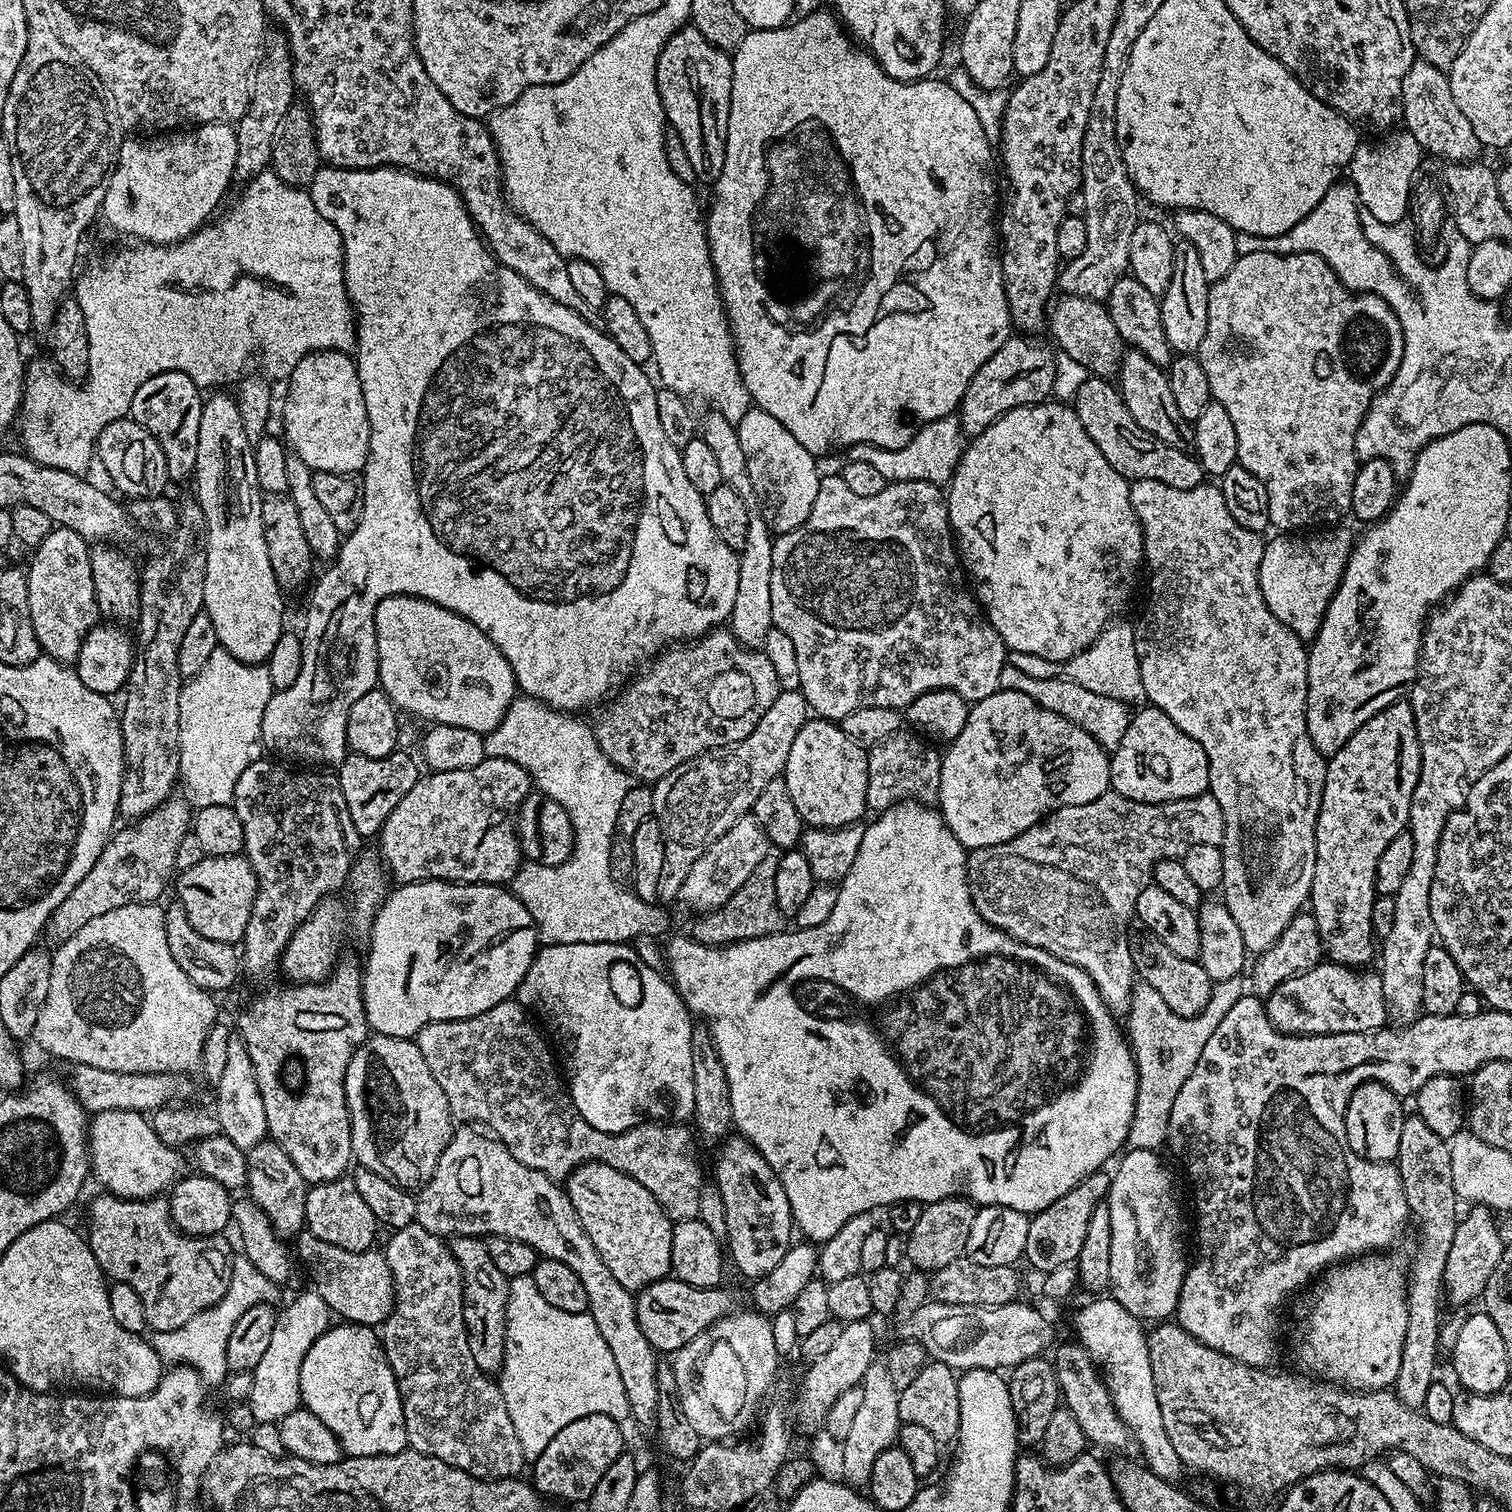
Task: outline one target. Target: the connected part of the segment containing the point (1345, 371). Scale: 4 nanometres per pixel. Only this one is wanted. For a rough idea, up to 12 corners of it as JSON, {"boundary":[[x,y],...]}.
{"boundary":[[1313,252],[1208,289],[1198,353],[1277,533],[1352,511],[1396,310]]}

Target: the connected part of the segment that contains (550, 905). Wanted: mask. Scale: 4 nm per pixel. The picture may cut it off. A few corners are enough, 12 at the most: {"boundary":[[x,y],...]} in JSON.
{"boundary":[[518,694],[484,736],[570,814],[558,866],[510,891],[544,944],[660,938],[667,910],[610,878],[634,787],[579,715]]}

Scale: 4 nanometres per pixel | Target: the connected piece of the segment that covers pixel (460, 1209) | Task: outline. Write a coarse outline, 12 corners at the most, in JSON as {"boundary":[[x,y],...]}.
{"boundary":[[453,1131],[415,1199],[441,1238],[504,1236],[566,1262],[655,1425],[658,1353],[567,1191],[495,1136]]}

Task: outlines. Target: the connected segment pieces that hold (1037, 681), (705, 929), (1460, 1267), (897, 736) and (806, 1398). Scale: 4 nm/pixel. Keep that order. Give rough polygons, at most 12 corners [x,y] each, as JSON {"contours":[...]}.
{"contours":[[[1005,663],[1000,688],[1082,726],[1109,754],[1129,705]],[[769,850],[718,910],[690,929],[723,948],[785,931]],[[1472,1206],[1454,1230],[1444,1289],[1479,1301],[1504,1253],[1493,1209]],[[915,731],[867,749],[873,813],[939,797],[942,756]],[[868,1320],[807,1365],[795,1423],[819,1429],[877,1355]]]}

